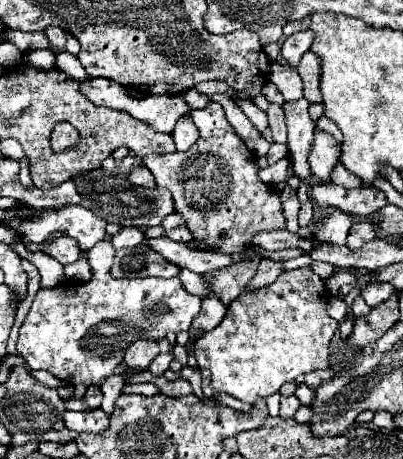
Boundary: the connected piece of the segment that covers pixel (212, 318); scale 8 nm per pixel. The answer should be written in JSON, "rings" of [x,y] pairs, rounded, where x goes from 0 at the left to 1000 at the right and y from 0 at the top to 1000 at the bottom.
{"rings":[[[521,643],[511,651],[501,651],[501,678],[496,686],[481,695],[476,712],[471,712],[471,747],[467,747],[467,765],[476,760],[481,752],[481,730],[491,717],[506,717],[506,721],[521,721],[531,712],[541,712],[541,704],[556,695],[561,686],[561,664],[536,647],[536,643]]]}

